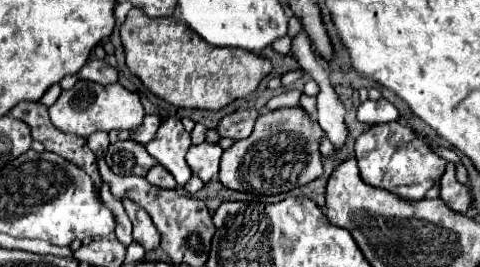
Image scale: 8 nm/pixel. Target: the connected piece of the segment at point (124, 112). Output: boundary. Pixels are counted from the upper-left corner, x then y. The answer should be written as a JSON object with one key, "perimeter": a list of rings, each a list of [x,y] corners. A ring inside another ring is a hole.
{"perimeter":[[[77,81],[73,89],[61,91],[59,99],[49,107],[49,117],[55,127],[61,131],[89,137],[95,131],[113,131],[113,129],[137,129],[145,117],[139,95],[127,91],[119,83],[99,85],[91,81]]]}

